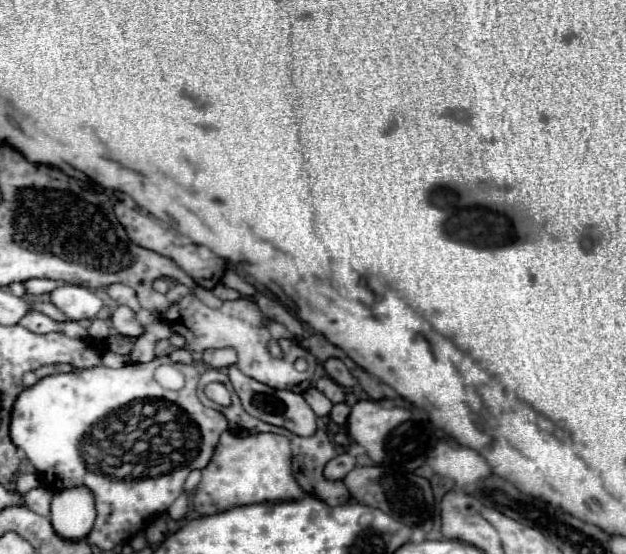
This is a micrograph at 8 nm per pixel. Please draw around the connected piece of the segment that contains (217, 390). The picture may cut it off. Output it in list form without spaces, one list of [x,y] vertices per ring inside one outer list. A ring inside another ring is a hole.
[[[211,382],[211,384],[207,384],[207,386],[205,386],[205,396],[207,396],[209,400],[221,404],[221,406],[229,406],[229,404],[231,404],[231,394],[229,394],[229,390],[225,388],[225,384],[221,384],[221,382]]]

